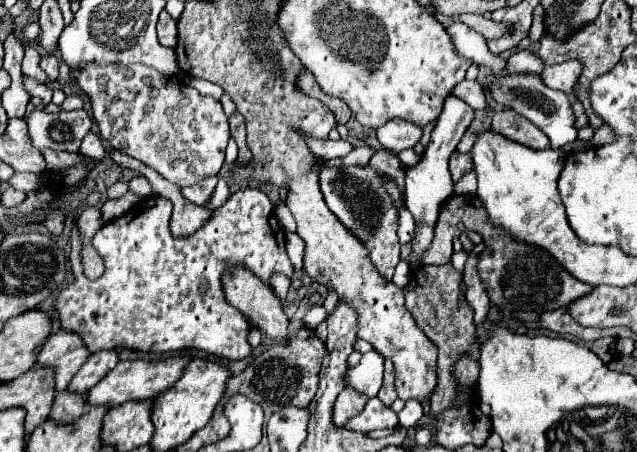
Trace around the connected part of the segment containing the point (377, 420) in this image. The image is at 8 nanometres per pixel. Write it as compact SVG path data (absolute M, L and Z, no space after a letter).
M377 397L369 399L365 409L351 417L347 423L345 423L345 429L351 429L351 431L359 431L359 433L369 433L373 429L393 429L397 425L397 413L383 405Z

